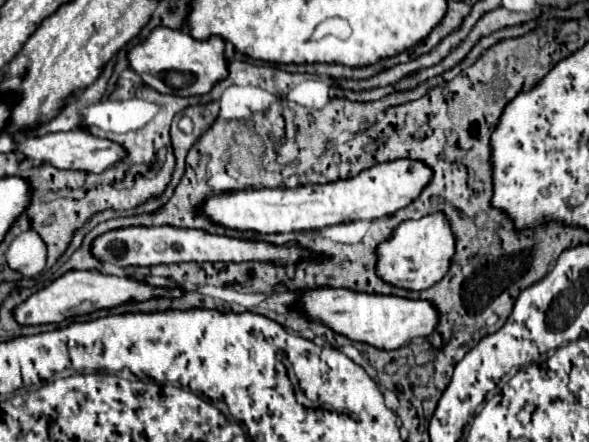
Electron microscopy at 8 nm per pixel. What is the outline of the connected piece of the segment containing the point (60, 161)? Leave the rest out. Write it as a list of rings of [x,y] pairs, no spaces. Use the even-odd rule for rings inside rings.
[[[84,128],[46,134],[46,136],[26,136],[26,138],[16,142],[16,152],[24,154],[26,158],[34,158],[34,160],[52,164],[56,168],[84,170],[84,172],[94,172],[94,174],[104,172],[106,168],[110,168],[110,166],[114,166],[114,164],[118,164],[120,160],[126,158],[126,150],[120,144],[116,144],[112,140],[96,138]]]

